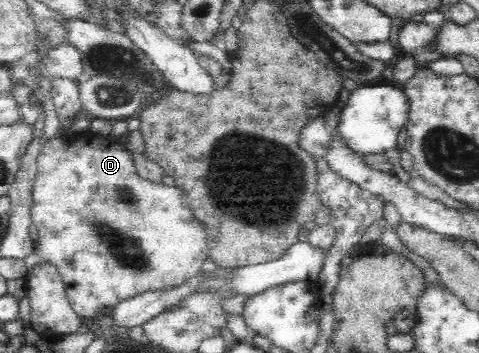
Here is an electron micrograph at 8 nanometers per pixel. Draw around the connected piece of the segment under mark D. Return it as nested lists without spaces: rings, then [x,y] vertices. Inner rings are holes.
[[[54,135],[42,144],[37,157],[37,170],[33,183],[34,187],[32,187],[34,189],[32,191],[32,211],[30,211],[31,221],[38,230],[38,239],[35,241],[33,252],[36,253],[39,261],[50,262],[58,268],[64,282],[68,301],[72,304],[72,308],[76,310],[76,314],[88,322],[95,318],[100,309],[113,308],[119,301],[127,297],[180,285],[202,270],[204,260],[209,257],[206,229],[187,205],[184,194],[174,186],[168,187],[160,182],[154,183],[141,178],[137,174],[134,158],[132,157],[134,157],[134,153],[107,136],[94,136],[93,139],[88,139],[88,137],[70,139],[70,137],[62,137],[62,135]]]

